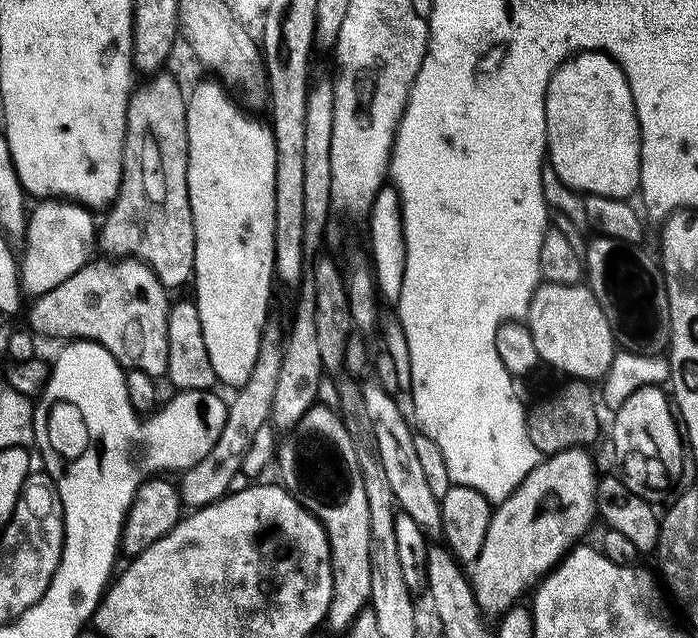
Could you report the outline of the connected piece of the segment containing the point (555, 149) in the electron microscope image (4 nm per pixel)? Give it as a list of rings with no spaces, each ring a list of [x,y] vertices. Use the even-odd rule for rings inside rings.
[[[581,52],[567,61],[566,68],[580,76],[580,100],[574,101],[572,108],[549,106],[546,110],[547,163],[576,193],[619,200],[631,197],[631,192],[640,186],[640,123],[626,74],[604,52]],[[571,120],[576,124],[583,120],[609,120],[612,136],[591,140]]]

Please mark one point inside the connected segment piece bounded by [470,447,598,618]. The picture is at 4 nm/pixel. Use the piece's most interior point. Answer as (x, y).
(550, 511)

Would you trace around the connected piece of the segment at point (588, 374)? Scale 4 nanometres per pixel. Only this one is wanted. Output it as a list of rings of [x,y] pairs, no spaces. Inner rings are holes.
[[[541,283],[528,307],[526,323],[530,334],[534,334],[534,346],[538,346],[541,361],[560,372],[565,372],[573,381],[600,382],[612,369],[618,345],[594,298],[592,289],[583,283],[550,284]]]

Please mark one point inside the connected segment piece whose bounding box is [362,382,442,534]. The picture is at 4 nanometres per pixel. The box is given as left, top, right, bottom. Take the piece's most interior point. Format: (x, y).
(394, 438)

